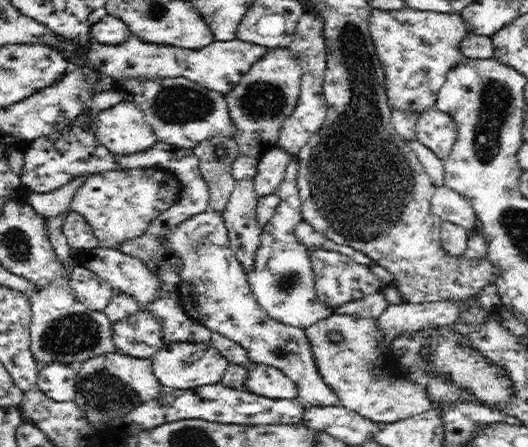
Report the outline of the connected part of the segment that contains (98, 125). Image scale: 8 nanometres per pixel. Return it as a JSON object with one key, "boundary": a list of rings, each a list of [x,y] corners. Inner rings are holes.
{"boundary":[[[132,101],[101,111],[92,130],[97,143],[116,157],[147,152],[159,140],[146,123],[143,111]]]}

